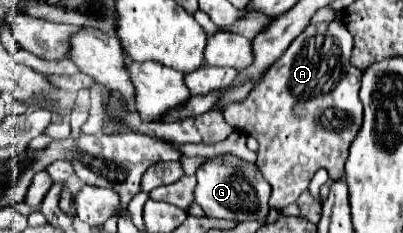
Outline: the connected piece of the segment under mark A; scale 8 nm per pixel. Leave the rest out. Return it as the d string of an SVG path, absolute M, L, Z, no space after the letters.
M310 24L266 72L262 84L258 84L244 102L230 104L224 110L224 120L232 128L258 140L260 148L256 166L264 180L272 186L270 206L276 210L296 202L298 196L308 190L318 168L326 168L332 180L340 180L344 176L348 148L362 126L362 102L358 98L362 72L350 64L350 52L352 36L344 24Z

